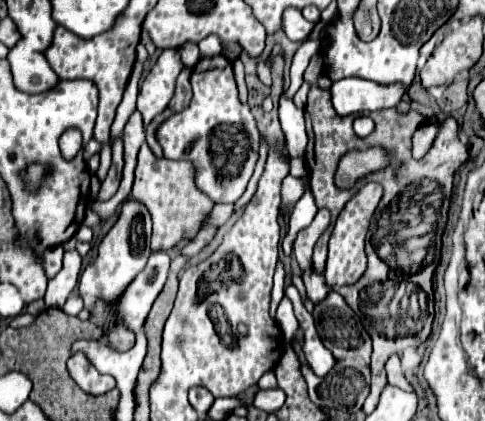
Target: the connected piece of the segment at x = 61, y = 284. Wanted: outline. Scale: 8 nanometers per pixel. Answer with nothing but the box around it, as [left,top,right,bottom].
[44,250,82,308]

